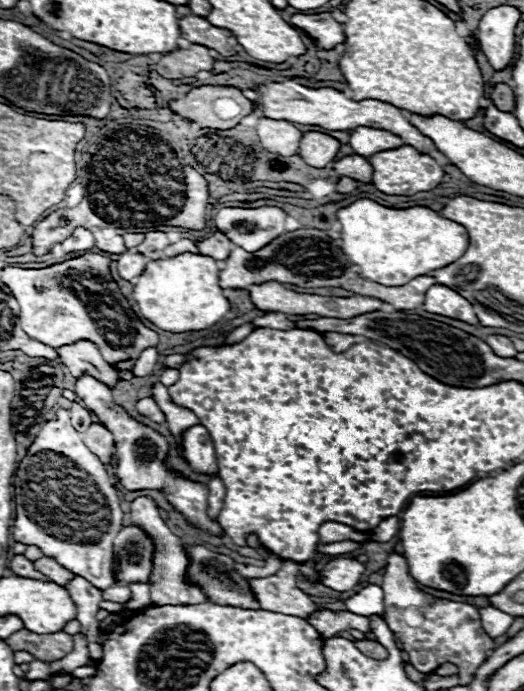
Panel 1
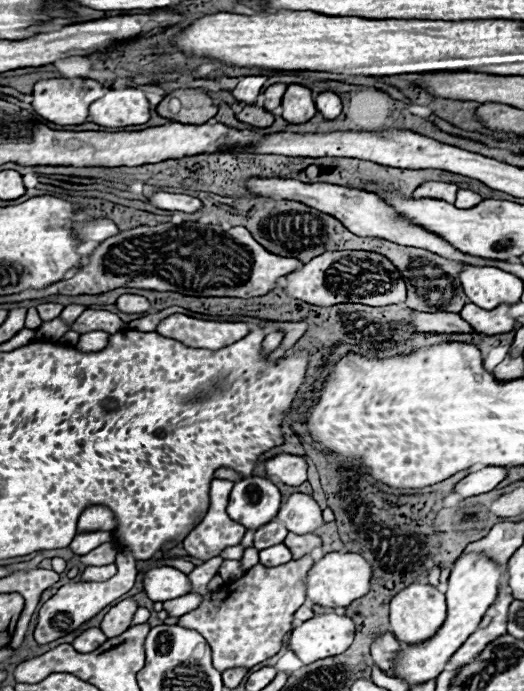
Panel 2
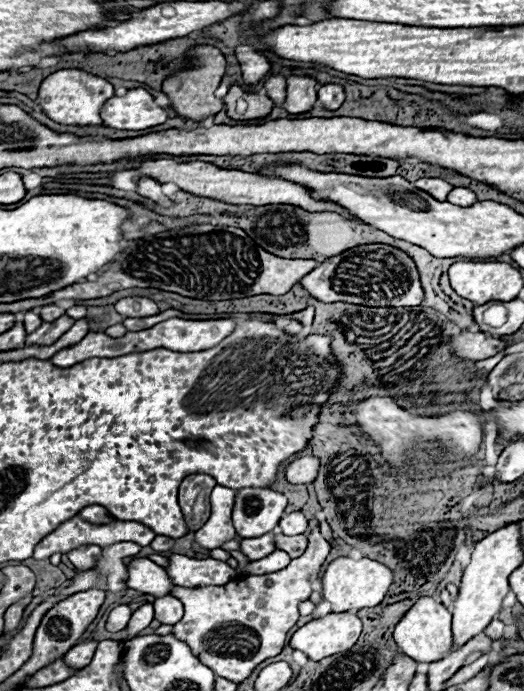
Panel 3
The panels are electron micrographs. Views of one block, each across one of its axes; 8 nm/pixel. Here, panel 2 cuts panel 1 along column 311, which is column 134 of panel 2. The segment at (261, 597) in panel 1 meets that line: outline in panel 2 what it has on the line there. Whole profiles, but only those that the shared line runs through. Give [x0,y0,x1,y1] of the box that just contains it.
[100,598,138,638]

